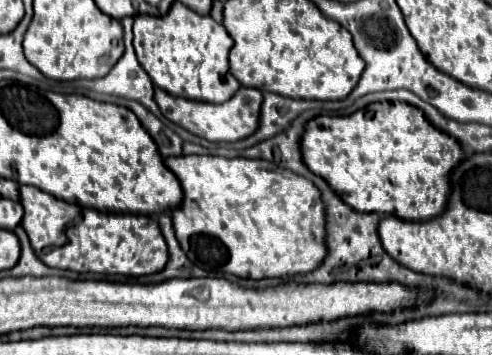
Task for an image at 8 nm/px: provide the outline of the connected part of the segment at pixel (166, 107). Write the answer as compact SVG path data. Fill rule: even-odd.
M241 87L229 101L215 105L215 103L201 103L201 101L191 101L191 99L183 99L183 97L175 97L163 89L155 89L155 101L161 109L161 113L181 125L183 129L187 129L189 133L203 137L207 141L219 143L219 141L241 141L249 135L253 135L259 127L259 111L261 111L261 103L263 103L263 93L259 89L249 89L249 87Z

